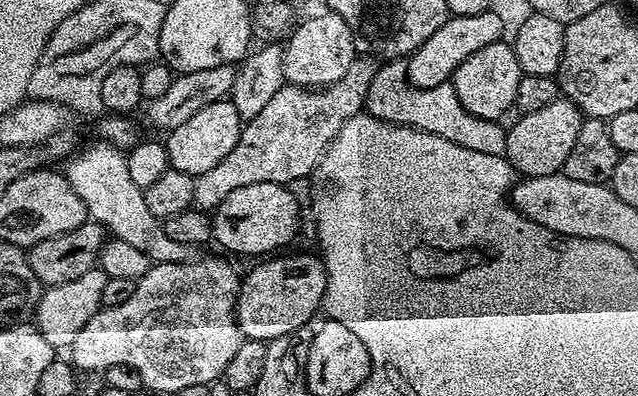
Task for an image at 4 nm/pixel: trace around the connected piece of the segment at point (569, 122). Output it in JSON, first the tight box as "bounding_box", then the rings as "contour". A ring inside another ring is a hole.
{"bounding_box":[504,96,584,178],"contour":[[[559,96],[552,100],[552,104],[547,104],[537,112],[522,114],[514,123],[509,123],[504,156],[513,164],[519,175],[535,178],[557,174],[561,171],[564,160],[568,160],[572,152],[576,136],[580,136],[583,121],[584,115],[576,103],[565,96]]]}

